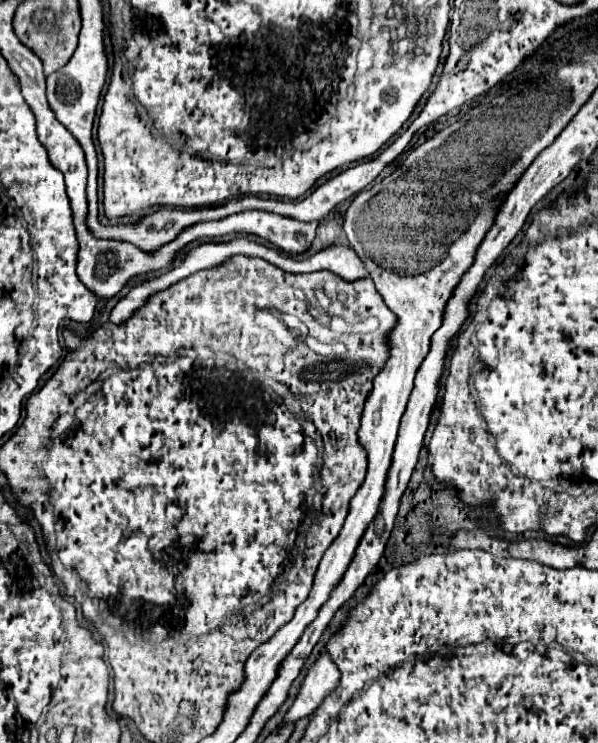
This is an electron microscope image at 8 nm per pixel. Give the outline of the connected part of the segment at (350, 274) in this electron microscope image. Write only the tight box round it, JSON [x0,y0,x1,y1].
[306,246,368,280]

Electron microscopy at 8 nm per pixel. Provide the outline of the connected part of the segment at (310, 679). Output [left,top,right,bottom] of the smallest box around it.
[282,654,340,722]

